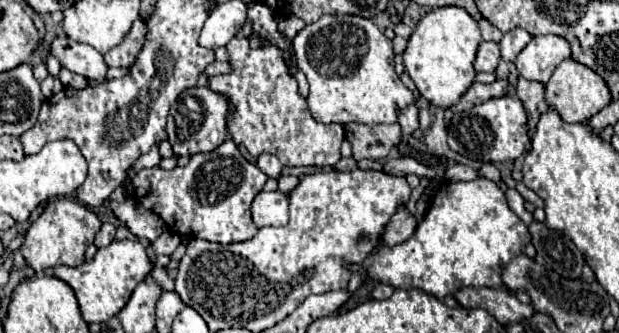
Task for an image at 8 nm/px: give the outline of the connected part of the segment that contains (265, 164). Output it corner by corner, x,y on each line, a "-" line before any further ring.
263,153
263,155
259,157
259,169
261,169
263,173
267,173
269,177
279,179
281,167
283,167
283,165
279,163
279,159
277,159
275,155
271,155
271,153

